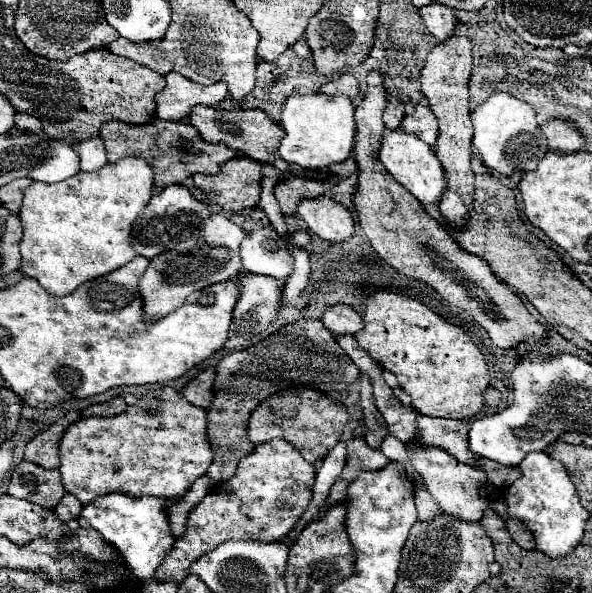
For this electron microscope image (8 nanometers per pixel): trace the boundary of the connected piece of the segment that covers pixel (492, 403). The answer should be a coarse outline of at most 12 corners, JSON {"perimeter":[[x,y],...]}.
{"perimeter":[[495,387],[483,391],[487,409],[495,409],[501,401],[501,393]]}

